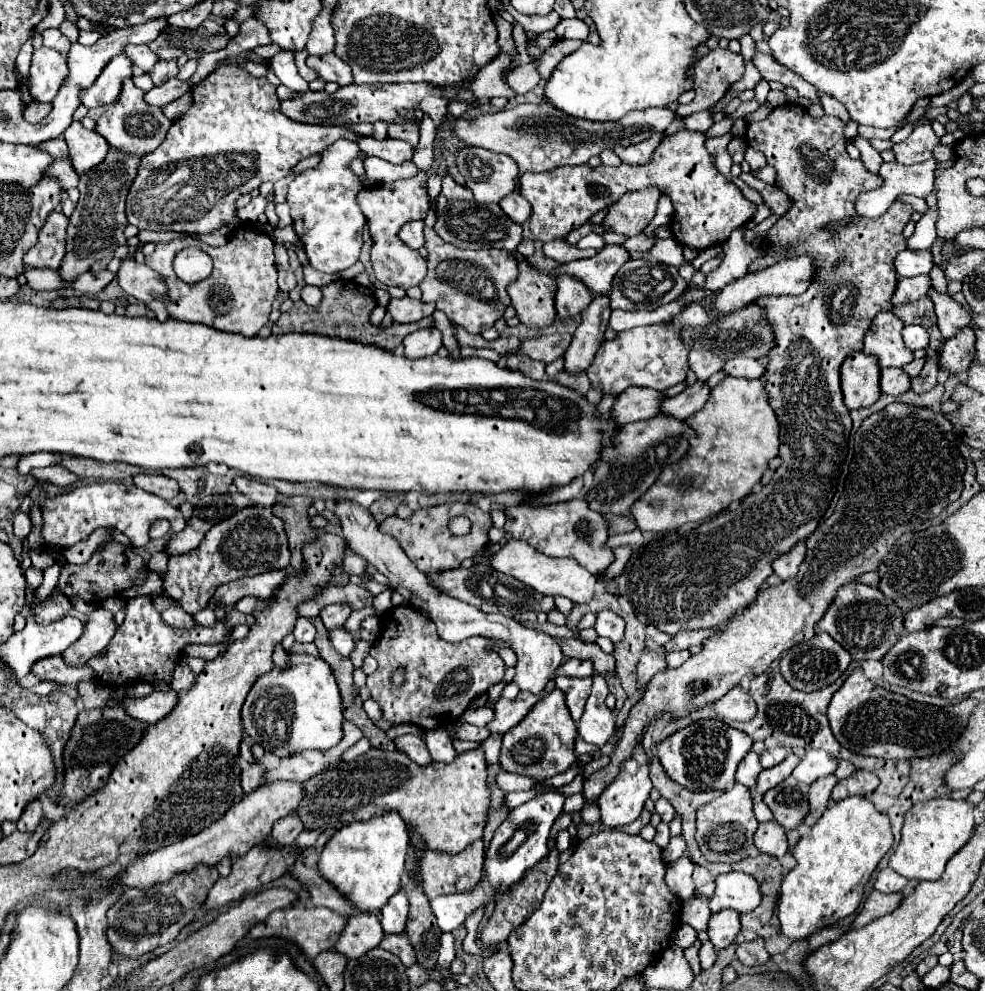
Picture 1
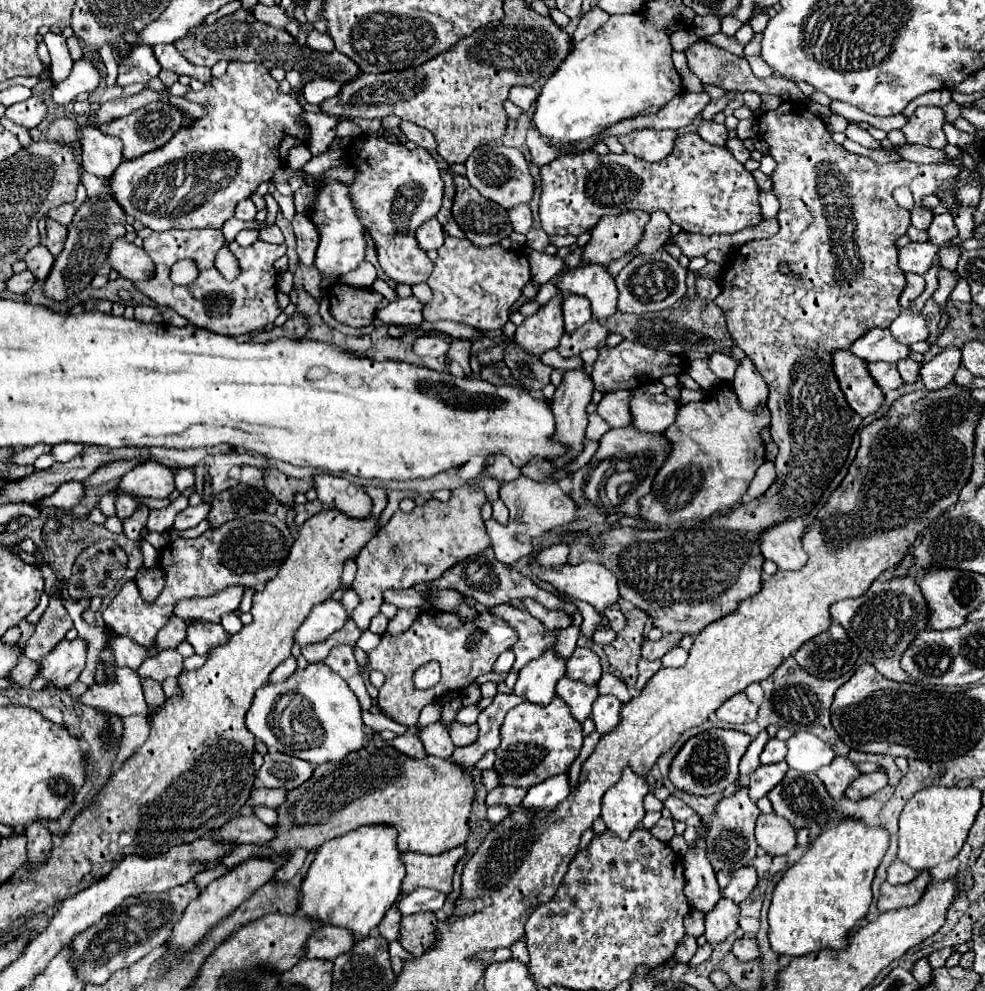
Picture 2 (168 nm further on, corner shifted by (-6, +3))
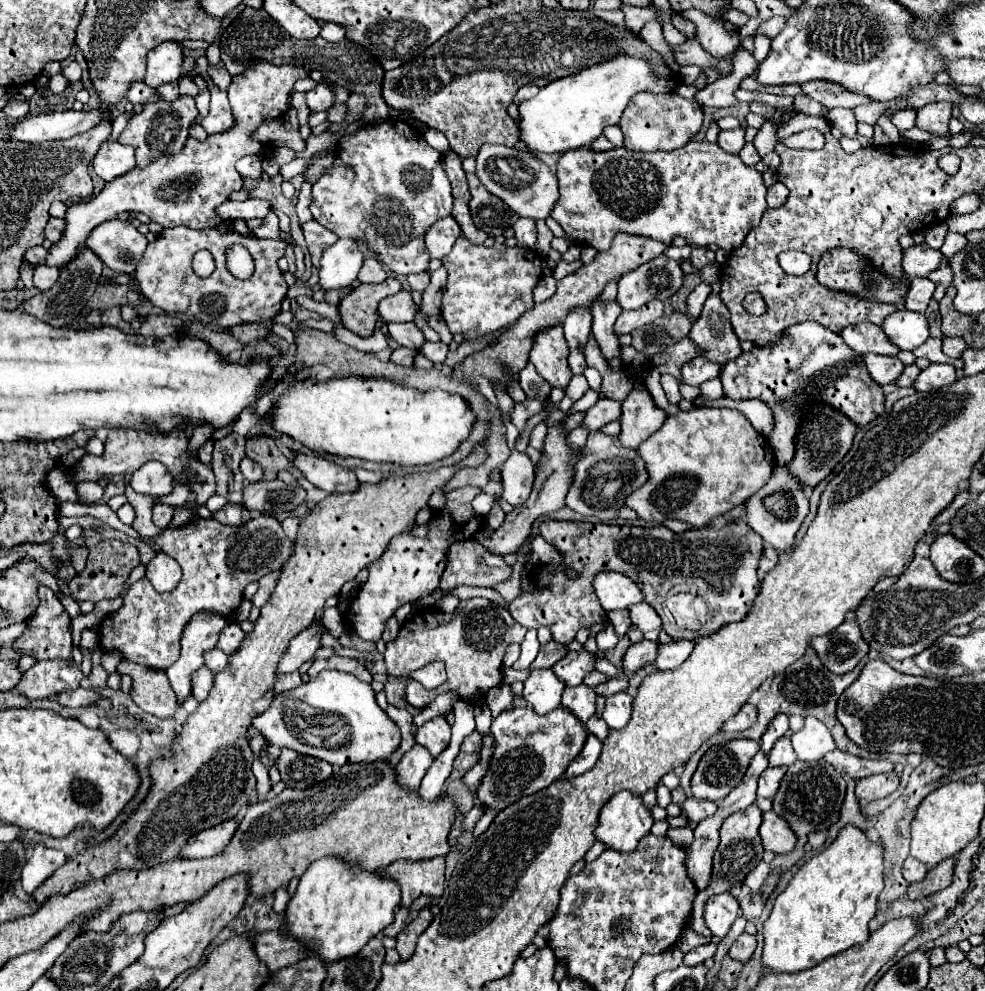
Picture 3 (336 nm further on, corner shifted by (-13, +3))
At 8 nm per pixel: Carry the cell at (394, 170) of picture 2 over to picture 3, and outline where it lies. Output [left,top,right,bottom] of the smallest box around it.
[310,118,454,276]

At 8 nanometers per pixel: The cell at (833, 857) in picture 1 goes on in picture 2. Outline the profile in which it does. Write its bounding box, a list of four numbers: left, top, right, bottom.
[769,818,889,956]

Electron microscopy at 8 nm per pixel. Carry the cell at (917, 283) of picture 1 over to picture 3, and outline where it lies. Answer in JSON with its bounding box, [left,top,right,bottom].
[904,278,934,312]

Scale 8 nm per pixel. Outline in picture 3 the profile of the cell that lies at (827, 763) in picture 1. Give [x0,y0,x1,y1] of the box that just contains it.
[792,716,836,762]

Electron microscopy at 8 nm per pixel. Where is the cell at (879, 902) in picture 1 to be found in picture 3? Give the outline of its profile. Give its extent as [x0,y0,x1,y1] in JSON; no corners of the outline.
[908,858,956,900]

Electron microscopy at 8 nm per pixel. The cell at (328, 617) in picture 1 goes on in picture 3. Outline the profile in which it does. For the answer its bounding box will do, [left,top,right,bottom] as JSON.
[276,624,322,674]

